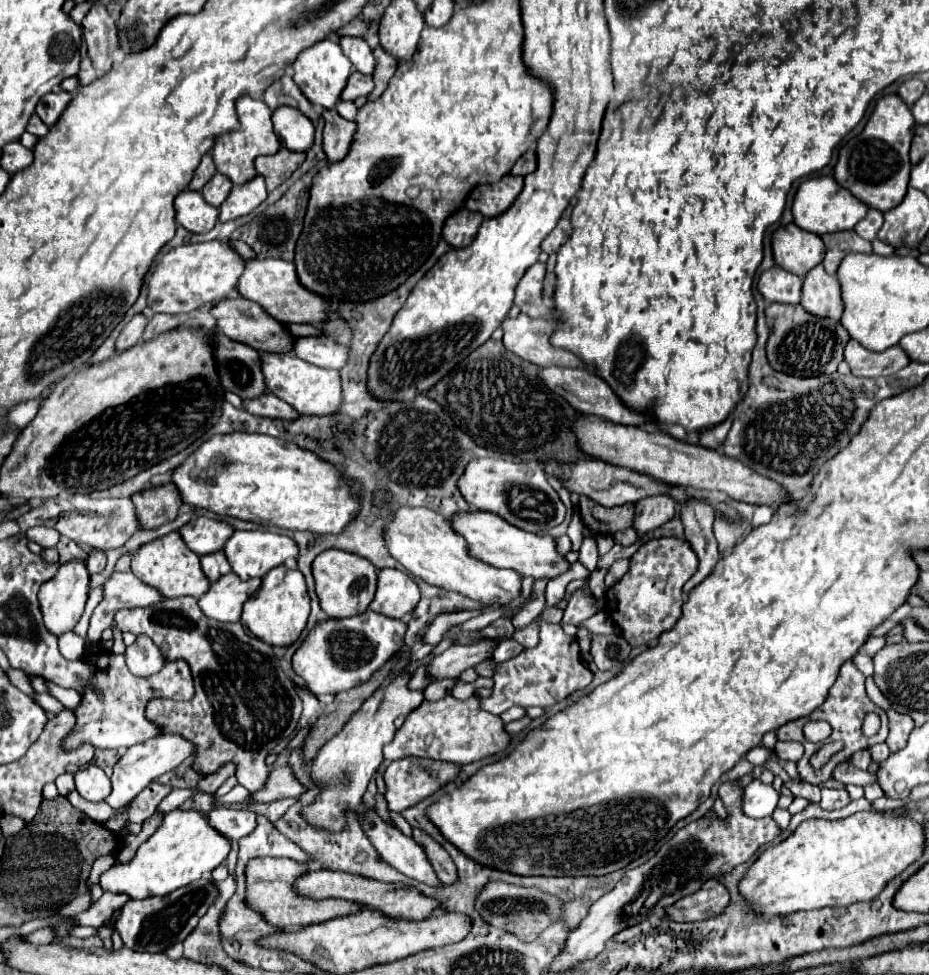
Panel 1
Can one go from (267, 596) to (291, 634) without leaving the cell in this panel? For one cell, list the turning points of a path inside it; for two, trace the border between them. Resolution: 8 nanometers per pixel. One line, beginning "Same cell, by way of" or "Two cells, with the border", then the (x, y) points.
Same cell, by way of (277, 618)

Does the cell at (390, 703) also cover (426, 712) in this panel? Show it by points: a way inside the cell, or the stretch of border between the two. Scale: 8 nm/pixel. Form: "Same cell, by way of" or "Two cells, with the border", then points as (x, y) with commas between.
Two cells, with the border (406, 717), (408, 714), (410, 714), (412, 710), (415, 710), (425, 700)

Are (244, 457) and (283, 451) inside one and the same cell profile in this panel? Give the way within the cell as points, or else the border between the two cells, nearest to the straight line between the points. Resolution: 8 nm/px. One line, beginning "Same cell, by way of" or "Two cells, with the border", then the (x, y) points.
Same cell, by way of (271, 445)

